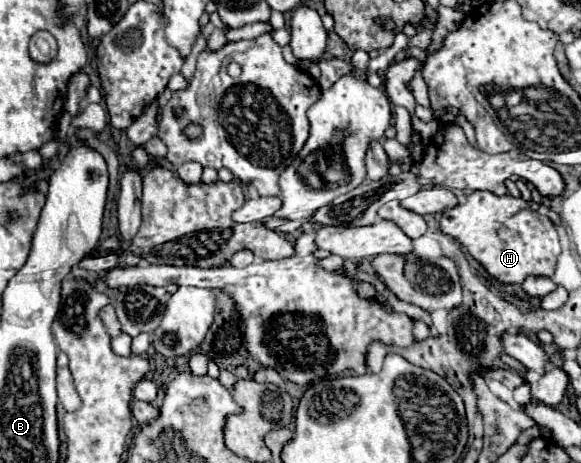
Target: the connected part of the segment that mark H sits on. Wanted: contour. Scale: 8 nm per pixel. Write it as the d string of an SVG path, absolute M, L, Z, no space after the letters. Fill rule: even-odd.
M474 191L466 203L446 209L440 219L442 233L454 237L500 283L522 283L530 275L552 277L560 255L560 239L554 223L530 209L530 203L512 195L498 197L490 191Z

